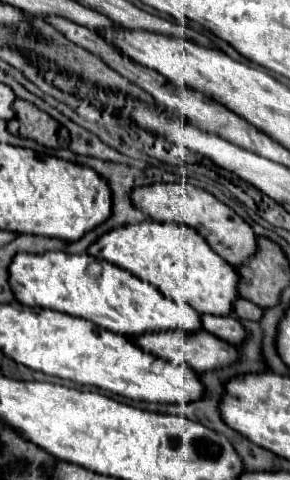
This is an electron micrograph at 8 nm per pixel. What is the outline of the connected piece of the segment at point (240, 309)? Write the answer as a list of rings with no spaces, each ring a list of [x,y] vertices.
[[[238,298],[238,300],[234,302],[234,310],[232,310],[232,314],[234,314],[236,318],[242,318],[242,320],[260,320],[260,316],[262,316],[262,308],[258,308],[256,304],[250,304],[248,300]]]

